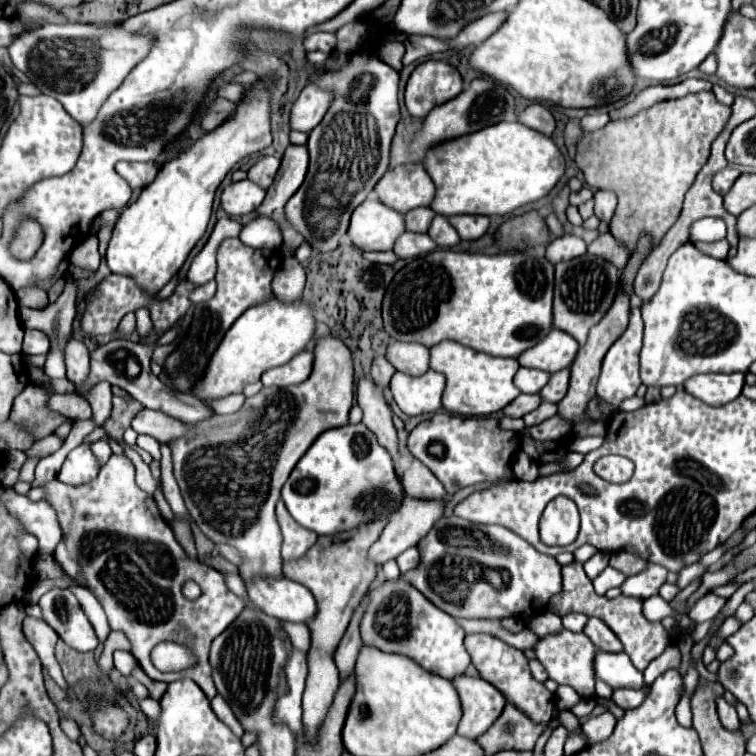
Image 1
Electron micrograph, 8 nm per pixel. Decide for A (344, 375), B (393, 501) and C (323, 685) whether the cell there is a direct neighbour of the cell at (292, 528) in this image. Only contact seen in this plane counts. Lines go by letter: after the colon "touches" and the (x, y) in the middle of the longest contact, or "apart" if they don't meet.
A: touches (279, 529)
B: touches (297, 521)
C: touches (304, 553)

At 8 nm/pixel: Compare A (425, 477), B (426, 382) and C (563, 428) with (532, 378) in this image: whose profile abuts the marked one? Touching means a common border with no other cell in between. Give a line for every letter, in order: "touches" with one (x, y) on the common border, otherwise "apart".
A: apart
B: apart
C: apart

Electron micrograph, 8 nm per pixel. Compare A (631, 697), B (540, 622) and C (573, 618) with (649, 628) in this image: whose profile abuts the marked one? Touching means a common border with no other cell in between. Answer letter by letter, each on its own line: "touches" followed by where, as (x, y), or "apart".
A: apart
B: touches (554, 613)
C: touches (576, 611)

